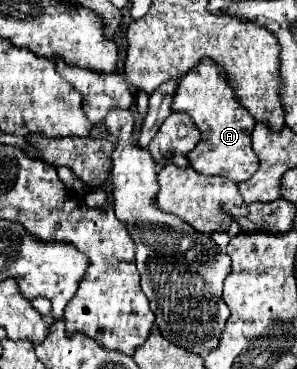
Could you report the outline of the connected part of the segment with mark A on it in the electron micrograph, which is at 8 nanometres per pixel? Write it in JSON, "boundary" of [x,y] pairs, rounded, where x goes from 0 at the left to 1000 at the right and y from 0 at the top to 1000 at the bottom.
{"boundary":[[[684,157],[684,173],[603,211],[603,238],[576,293],[582,304],[630,304],[677,358],[677,385],[643,412],[643,450],[670,472],[751,477],[805,499],[865,466],[872,428],[845,401],[859,320],[805,282],[764,201],[710,157]]]}

